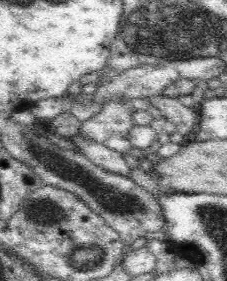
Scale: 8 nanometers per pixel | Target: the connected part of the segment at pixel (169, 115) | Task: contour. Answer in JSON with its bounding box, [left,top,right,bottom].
[147,95,199,138]

